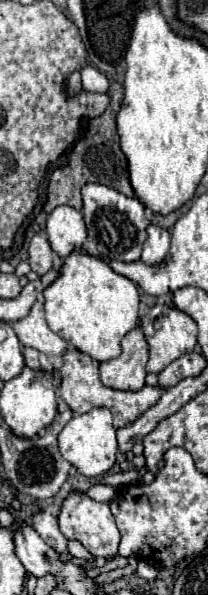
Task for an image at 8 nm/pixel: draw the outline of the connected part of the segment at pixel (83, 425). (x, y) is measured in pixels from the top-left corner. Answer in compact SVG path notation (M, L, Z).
M94 408L86 414L76 414L60 432L58 446L62 456L84 476L100 476L108 472L116 462L116 430L112 426L112 414L106 408Z

